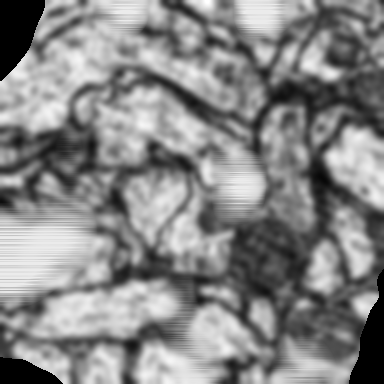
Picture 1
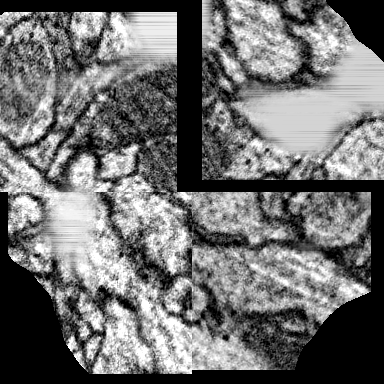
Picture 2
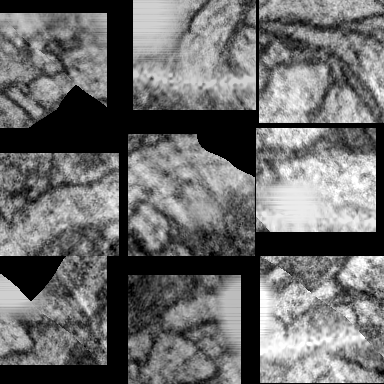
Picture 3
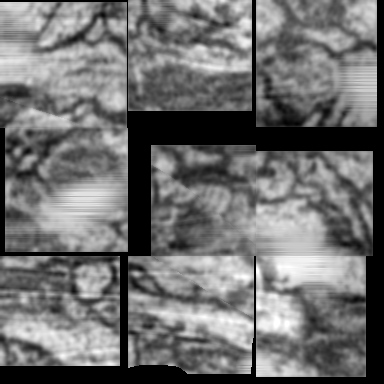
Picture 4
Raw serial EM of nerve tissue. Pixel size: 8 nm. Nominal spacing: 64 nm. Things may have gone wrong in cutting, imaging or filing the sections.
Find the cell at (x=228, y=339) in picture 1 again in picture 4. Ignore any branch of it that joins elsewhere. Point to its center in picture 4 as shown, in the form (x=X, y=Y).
(x=295, y=227)

